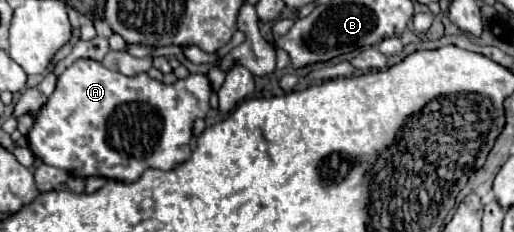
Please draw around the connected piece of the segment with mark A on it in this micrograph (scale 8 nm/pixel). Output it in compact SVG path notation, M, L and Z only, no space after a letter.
M78 59L74 65L70 65L60 77L58 77L58 85L54 89L54 93L48 97L48 103L40 109L38 117L36 117L36 123L34 123L34 129L32 133L28 135L28 143L30 143L30 149L36 157L40 157L44 163L48 165L54 165L54 167L62 167L66 169L68 173L72 175L78 175L78 177L92 177L92 175L98 175L98 177L108 177L108 179L122 179L122 181L134 181L138 179L146 169L174 169L178 163L186 161L188 155L190 155L190 137L192 137L192 125L198 117L206 117L208 109L210 109L210 93L212 93L212 87L210 87L210 81L206 75L188 75L186 79L178 79L176 83L172 85L166 85L162 81L156 81L156 79L150 79L146 73L142 75L136 75L134 79L126 77L126 75L118 75L116 71L110 71L106 67L102 67L102 63L98 61L92 61L92 59Z

